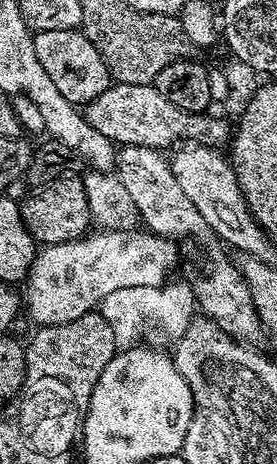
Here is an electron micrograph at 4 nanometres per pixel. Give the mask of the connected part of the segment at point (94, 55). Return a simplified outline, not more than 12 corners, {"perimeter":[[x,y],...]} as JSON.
{"perimeter":[[80,29],[33,36],[55,89],[78,105],[111,86]]}

